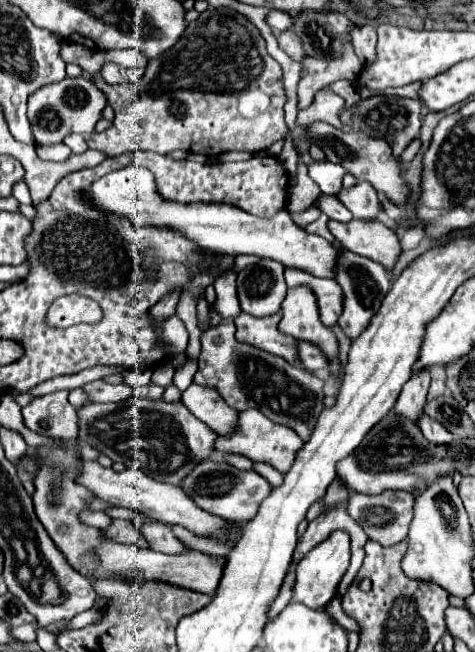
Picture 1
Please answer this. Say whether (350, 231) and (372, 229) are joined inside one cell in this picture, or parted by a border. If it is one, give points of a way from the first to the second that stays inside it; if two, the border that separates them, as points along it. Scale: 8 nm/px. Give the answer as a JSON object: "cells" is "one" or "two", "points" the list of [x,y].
{"cells":"one","points":[[361,232]]}

